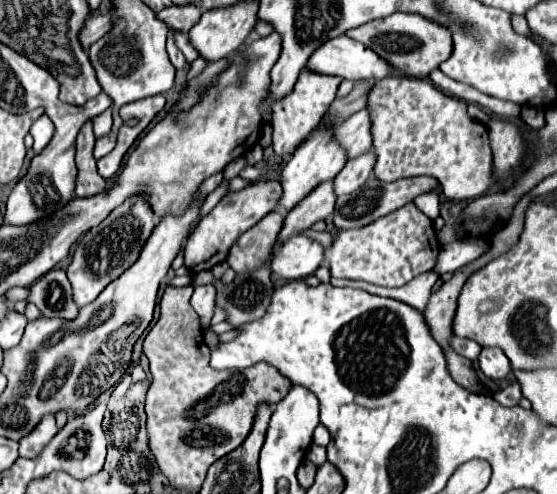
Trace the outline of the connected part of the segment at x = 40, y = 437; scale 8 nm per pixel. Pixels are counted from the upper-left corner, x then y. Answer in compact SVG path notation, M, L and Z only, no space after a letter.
M44 417L38 423L38 427L20 441L20 457L26 457L26 459L38 457L38 453L42 453L42 449L52 441L54 433L58 433L54 417Z

